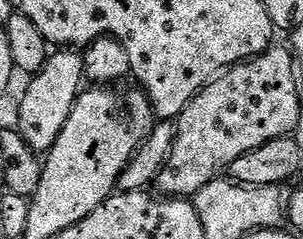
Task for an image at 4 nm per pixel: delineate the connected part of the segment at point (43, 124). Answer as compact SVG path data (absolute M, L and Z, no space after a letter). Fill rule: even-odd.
M59 48L48 57L43 69L34 75L35 78L27 86L23 99L19 102L19 135L36 152L46 152L53 148L57 136L61 136L61 128L65 128L65 120L69 120L69 112L84 85L83 55L71 48Z

